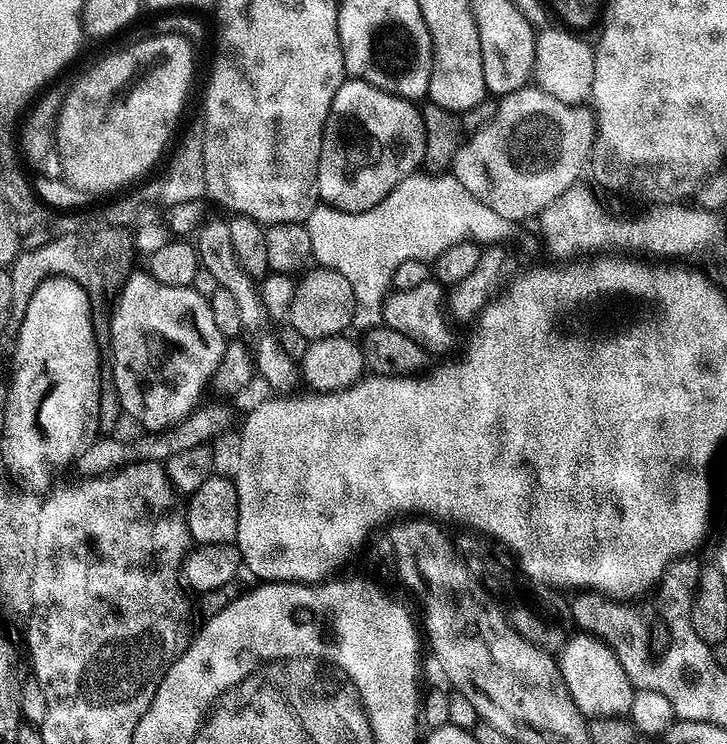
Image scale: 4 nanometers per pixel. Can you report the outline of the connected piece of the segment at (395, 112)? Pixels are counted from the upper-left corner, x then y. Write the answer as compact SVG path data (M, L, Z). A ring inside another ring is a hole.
M345 79L344 84L334 94L334 102L330 106L330 114L326 118L324 137L322 138L322 154L318 158L318 174L316 189L320 192L320 200L329 208L337 208L343 212L365 212L394 186L398 186L408 176L417 175L424 164L426 154L426 134L421 109L411 100L403 100L400 96L390 94L386 90L378 90L378 86L370 86L365 80Z

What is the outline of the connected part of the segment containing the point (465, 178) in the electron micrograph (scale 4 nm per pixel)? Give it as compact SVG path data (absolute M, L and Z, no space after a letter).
M525 86L499 97L496 113L461 144L452 159L450 172L462 186L466 186L466 190L470 190L470 194L474 194L474 198L478 198L478 202L486 202L486 206L502 214L502 218L521 222L531 216L532 219L539 217L544 208L583 177L580 176L583 172L585 175L595 138L594 116L587 107L558 102L558 98L546 94L541 88Z

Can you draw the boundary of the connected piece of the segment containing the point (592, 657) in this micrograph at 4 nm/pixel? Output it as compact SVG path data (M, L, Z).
M576 634L558 654L560 673L566 682L566 690L570 690L570 698L574 698L574 706L586 718L627 717L630 702L634 702L636 689L632 687L630 678L626 678L626 670L622 670L622 662L601 640L587 634Z

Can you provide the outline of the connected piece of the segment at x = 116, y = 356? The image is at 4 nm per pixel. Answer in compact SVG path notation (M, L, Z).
M133 270L128 273L128 279L124 281L124 284L120 288L120 295L116 297L112 306L112 321L110 321L110 334L112 335L112 347L110 349L110 355L112 355L112 357L110 357L110 363L112 365L112 369L114 370L114 386L118 390L119 407L124 407L125 414L128 416L133 416L133 418L141 424L141 429L150 432L160 432L163 430L163 428L169 428L170 426L174 426L178 422L182 422L201 403L202 397L200 397L200 395L203 394L204 388L206 392L206 389L209 387L210 381L212 379L212 375L218 370L218 362L222 362L222 358L224 357L224 346L226 343L226 337L222 334L222 330L218 330L218 326L214 322L214 314L210 314L210 306L208 305L207 296L198 294L192 288L183 288L182 286L162 286L162 282L158 282L157 280L155 280L155 278L146 270L140 270L140 272L139 270Z

